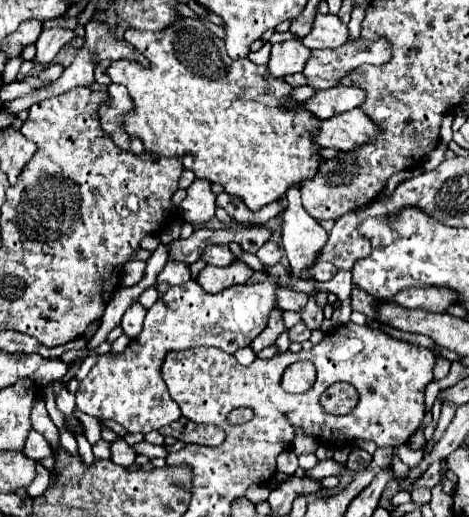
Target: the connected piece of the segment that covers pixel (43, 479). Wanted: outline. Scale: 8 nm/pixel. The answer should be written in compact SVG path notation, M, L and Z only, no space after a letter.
M40 462L36 463L36 477L33 482L26 488L27 494L35 498L44 494L50 484L50 471L47 470Z

